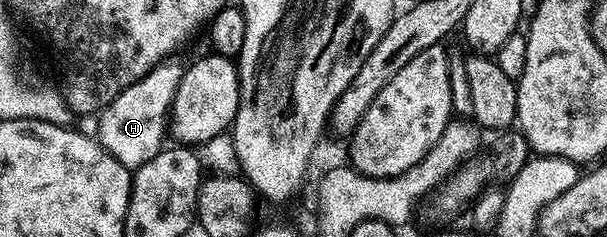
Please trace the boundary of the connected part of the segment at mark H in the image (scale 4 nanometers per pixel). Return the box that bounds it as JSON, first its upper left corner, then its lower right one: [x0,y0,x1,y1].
[95,59,185,170]

